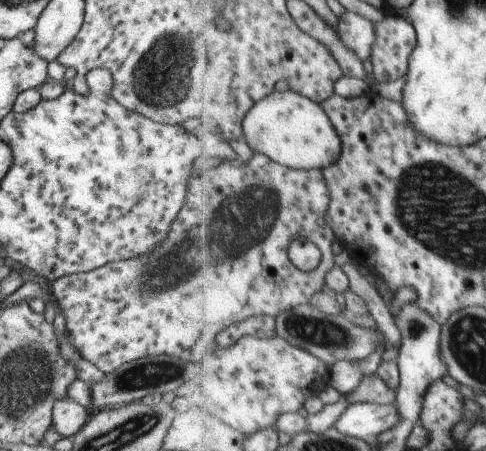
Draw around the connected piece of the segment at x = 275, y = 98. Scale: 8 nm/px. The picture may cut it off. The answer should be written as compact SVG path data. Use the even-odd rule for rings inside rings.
M275 91L247 114L245 138L254 153L264 153L272 160L293 169L327 169L343 157L344 142L328 110L320 102L298 91Z

